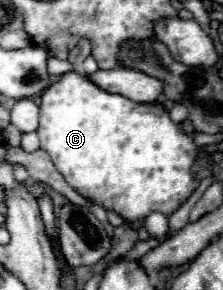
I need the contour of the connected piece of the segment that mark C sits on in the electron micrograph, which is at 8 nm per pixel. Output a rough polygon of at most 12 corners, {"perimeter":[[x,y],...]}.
{"perimeter":[[78,72],[36,134],[72,188],[134,230],[198,186],[164,102]]}

